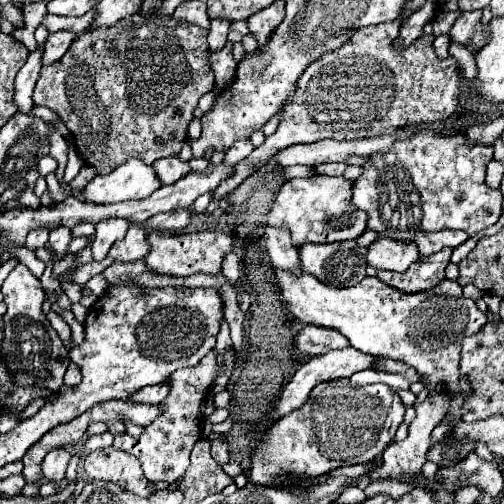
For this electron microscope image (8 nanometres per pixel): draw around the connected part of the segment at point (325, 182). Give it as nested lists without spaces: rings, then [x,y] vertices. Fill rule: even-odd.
[[[314,174],[310,178],[294,178],[280,186],[272,208],[268,212],[270,226],[288,226],[292,232],[294,246],[302,246],[304,242],[338,242],[358,238],[366,230],[368,216],[364,210],[352,206],[350,200],[352,182],[344,176],[320,176]]]

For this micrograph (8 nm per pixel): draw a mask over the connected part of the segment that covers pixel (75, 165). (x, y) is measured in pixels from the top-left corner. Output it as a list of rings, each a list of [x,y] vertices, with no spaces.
[[[71,148],[68,153],[68,162],[64,172],[64,180],[66,183],[72,181],[79,173],[83,166],[83,160],[80,158],[78,152],[74,148]]]

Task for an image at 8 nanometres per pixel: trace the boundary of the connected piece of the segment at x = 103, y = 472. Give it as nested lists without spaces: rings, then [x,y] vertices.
[[[114,446],[90,452],[84,458],[84,472],[88,480],[108,480],[144,498],[156,492],[154,484],[144,478],[136,456],[116,450]]]

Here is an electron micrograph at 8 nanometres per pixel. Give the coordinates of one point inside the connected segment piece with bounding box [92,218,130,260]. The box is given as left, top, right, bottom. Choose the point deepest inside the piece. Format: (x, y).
(107, 232)

